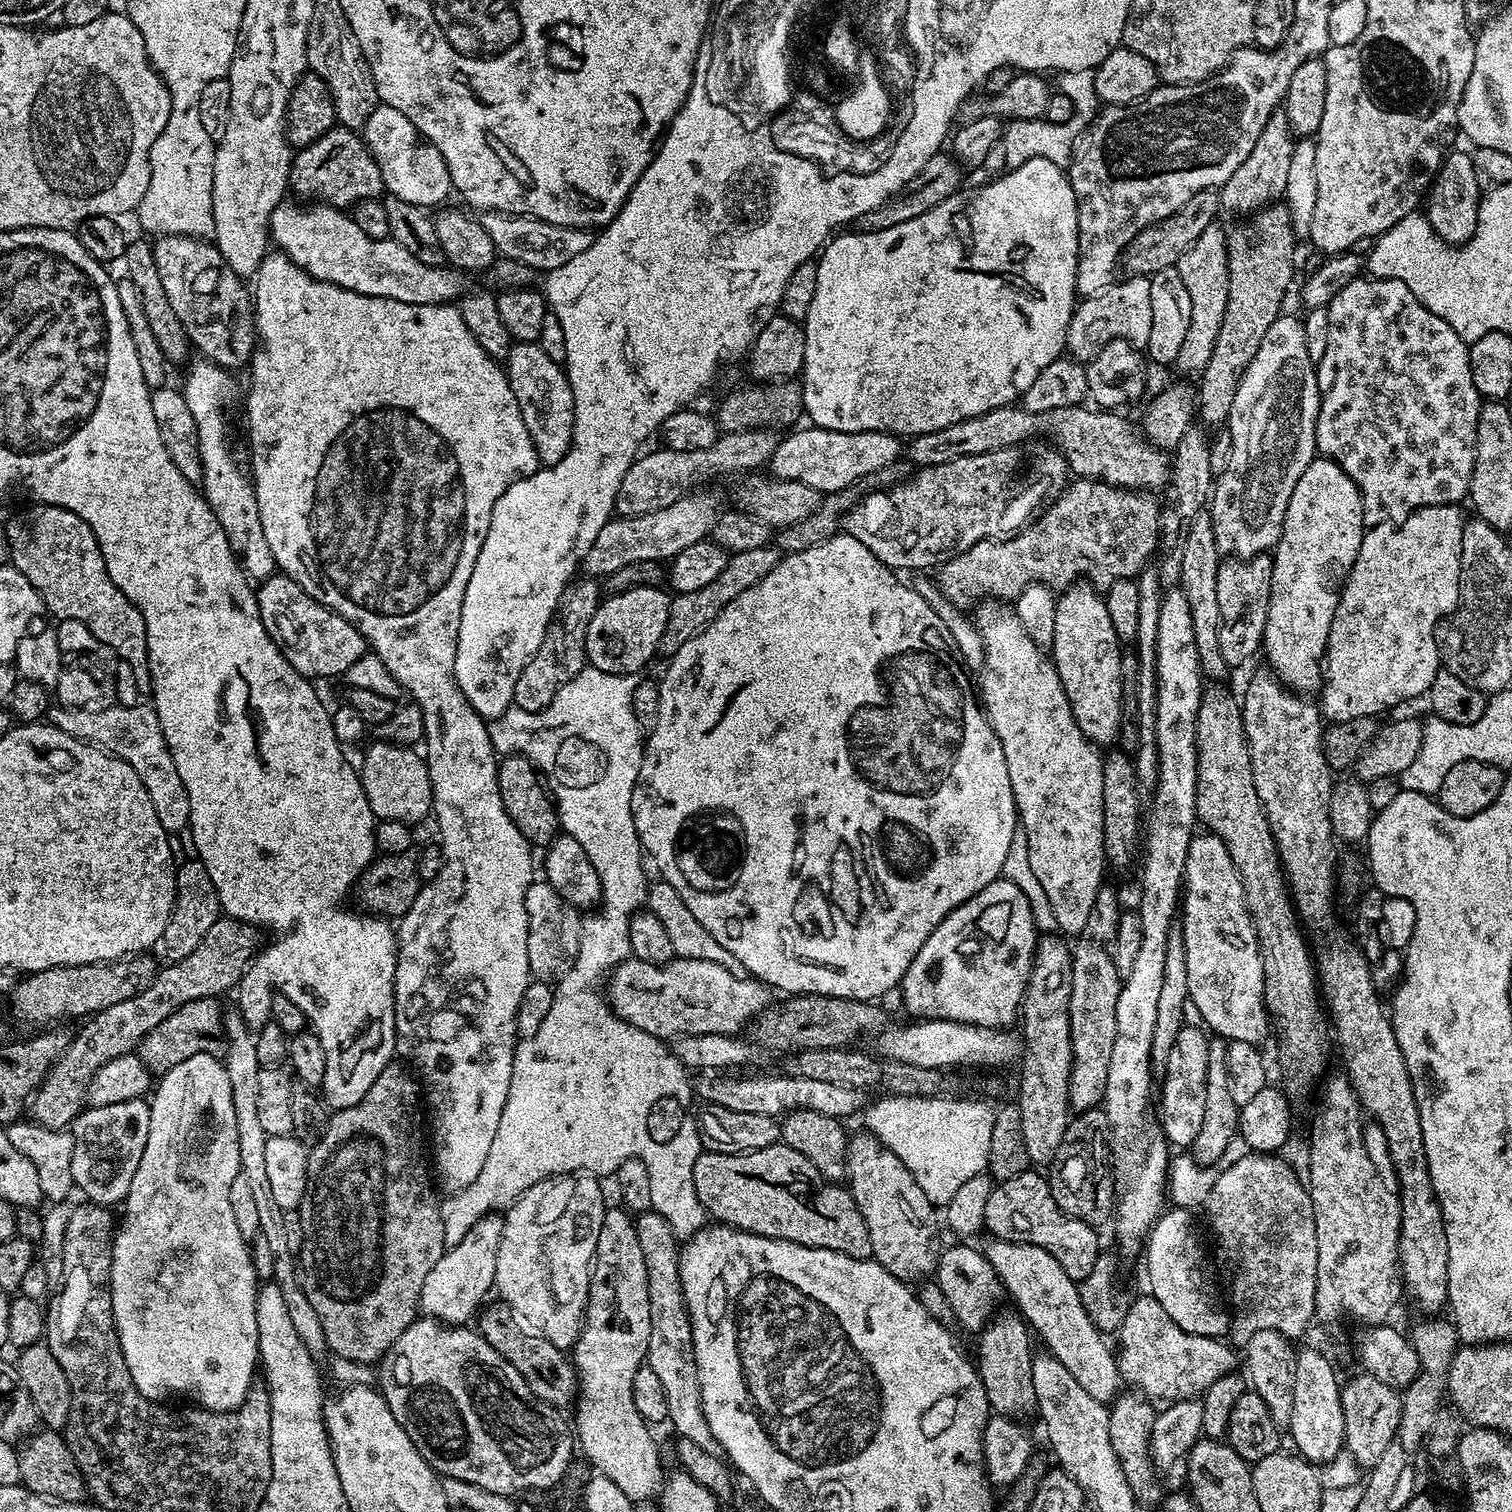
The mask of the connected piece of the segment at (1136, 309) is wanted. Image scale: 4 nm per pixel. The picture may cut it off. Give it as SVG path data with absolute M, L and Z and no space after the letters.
M1128 276L1114 282L1093 296L1085 296L1077 303L1068 327L1067 351L1071 359L1087 362L1093 360L1111 340L1125 340L1137 350L1147 349L1150 342L1150 279L1146 276Z

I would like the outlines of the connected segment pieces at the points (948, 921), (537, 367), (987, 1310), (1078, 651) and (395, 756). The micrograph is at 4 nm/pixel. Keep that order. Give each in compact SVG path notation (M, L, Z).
M1009 880L990 882L953 910L910 962L902 981L906 1012L921 1021L949 1020L1011 1029L1022 1012L1037 939L1038 929L1026 894Z
M516 342L508 350L506 357L506 371L510 390L514 390L514 398L518 398L518 410L522 410L522 422L526 422L526 430L530 434L530 442L534 444L536 457L541 465L557 464L568 453L572 445L572 431L574 430L574 394L570 390L567 371L554 358L546 355L546 350L540 348L536 342Z
M956 1242L953 1248L945 1247L940 1254L940 1261L934 1273L934 1282L946 1294L956 1314L959 1327L969 1328L973 1334L979 1333L997 1315L1001 1307L1000 1296L1005 1295L1004 1285L994 1266L987 1261L979 1247L971 1248L971 1243Z
M1077 582L1059 593L1050 659L1066 690L1074 722L1093 746L1117 743L1122 718L1122 641L1110 622L1103 595L1091 583Z
M375 742L364 752L364 761L358 764L362 790L370 802L370 810L376 815L377 820L397 820L409 826L416 826L416 823L432 812L432 783L428 773L428 765L425 757L420 756L415 747L403 747L391 742Z

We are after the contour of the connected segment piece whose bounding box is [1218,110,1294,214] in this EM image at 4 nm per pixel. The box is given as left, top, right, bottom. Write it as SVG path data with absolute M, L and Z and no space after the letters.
M1283 110L1273 112L1266 126L1262 126L1262 134L1258 134L1258 142L1254 142L1254 150L1246 154L1246 162L1242 162L1242 166L1238 166L1238 170L1230 174L1227 182L1220 185L1218 191L1221 209L1225 213L1228 211L1251 214L1259 212L1261 208L1266 208L1269 204L1277 203L1286 190L1286 177L1290 171L1293 143L1294 137L1286 114Z

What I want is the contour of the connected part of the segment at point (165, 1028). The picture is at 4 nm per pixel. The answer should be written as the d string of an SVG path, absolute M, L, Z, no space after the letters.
M214 996L198 998L186 1002L166 1022L158 1022L150 1034L144 1036L138 1049L138 1055L143 1064L153 1074L163 1074L174 1070L178 1062L186 1062L186 1058L194 1058L194 1054L210 1054L222 1058L228 1052L228 1039L224 1029L225 1009L220 1008L221 1001Z

